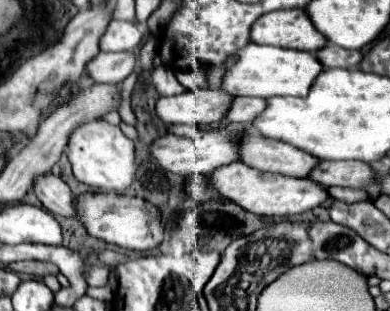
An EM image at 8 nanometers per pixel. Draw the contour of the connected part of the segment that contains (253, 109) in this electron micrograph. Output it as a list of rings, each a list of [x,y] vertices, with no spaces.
[[[235,97],[233,105],[229,107],[227,119],[233,123],[249,123],[255,117],[259,117],[259,113],[263,113],[265,99],[257,99],[257,97]]]

